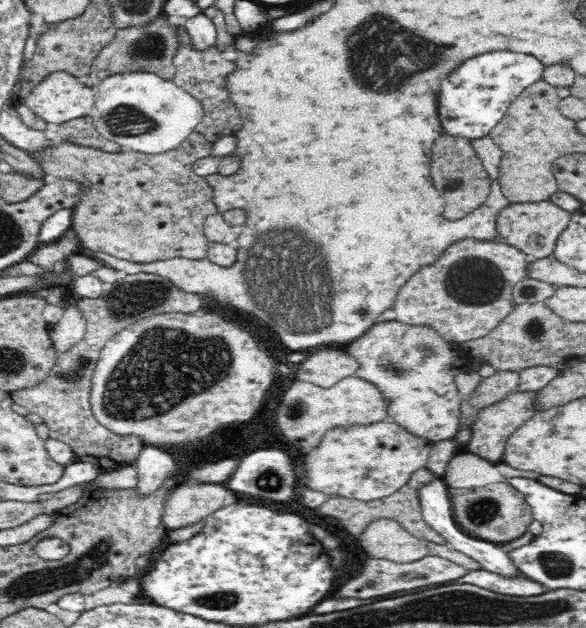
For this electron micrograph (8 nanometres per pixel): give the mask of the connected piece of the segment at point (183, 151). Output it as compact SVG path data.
M196 130L177 148L159 155L126 150L111 154L54 138L53 145L27 154L38 162L45 176L71 179L87 187L80 202L73 208L72 229L81 246L133 262L149 263L174 258L203 260L208 258L210 243L203 231L205 219L217 211L213 201L213 187L197 176L193 171L193 163L213 156L213 143L204 133Z

